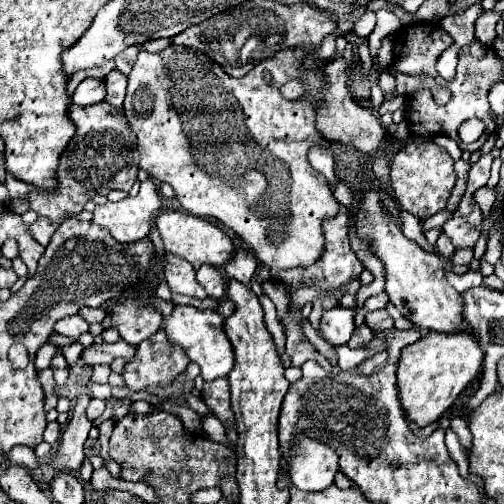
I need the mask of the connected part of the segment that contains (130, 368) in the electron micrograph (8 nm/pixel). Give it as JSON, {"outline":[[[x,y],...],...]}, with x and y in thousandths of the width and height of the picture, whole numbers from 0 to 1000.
{"outline":[[[312,655],[272,687],[272,706],[248,726],[244,754],[252,768],[272,774],[306,764],[323,770],[337,766],[371,722],[367,698],[335,683],[323,655]]]}

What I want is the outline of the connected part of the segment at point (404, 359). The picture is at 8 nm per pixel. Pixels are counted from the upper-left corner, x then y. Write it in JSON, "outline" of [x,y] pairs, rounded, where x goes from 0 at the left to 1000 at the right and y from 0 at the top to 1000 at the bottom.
{"outline":[[[851,659],[827,679],[804,687],[788,726],[788,770],[796,802],[808,825],[827,845],[847,845],[871,833],[871,825],[903,798],[919,770],[950,746],[958,730],[958,694],[946,671],[931,659]]]}

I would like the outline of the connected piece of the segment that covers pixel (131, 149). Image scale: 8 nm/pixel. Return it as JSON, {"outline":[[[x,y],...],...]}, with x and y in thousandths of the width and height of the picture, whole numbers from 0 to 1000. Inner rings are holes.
{"outline":[[[196,202],[185,210],[137,210],[137,234],[149,246],[149,270],[137,278],[133,294],[117,313],[113,333],[113,373],[85,377],[65,365],[42,361],[26,345],[14,345],[14,377],[22,393],[50,393],[58,409],[97,440],[117,440],[121,433],[161,421],[169,401],[181,397],[188,385],[212,389],[220,377],[248,377],[256,381],[264,361],[272,357],[276,337],[276,302],[272,278],[248,226],[224,214],[212,202]]]}

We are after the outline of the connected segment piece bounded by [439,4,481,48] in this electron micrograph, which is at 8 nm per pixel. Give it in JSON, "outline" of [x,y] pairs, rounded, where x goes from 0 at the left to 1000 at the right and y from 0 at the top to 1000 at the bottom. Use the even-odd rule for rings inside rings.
{"outline":[[[954,8],[931,12],[919,28],[875,36],[871,56],[899,75],[899,87],[907,95],[919,95],[942,79],[942,56],[938,52],[942,52],[942,40],[950,36],[950,28],[954,28]]]}

